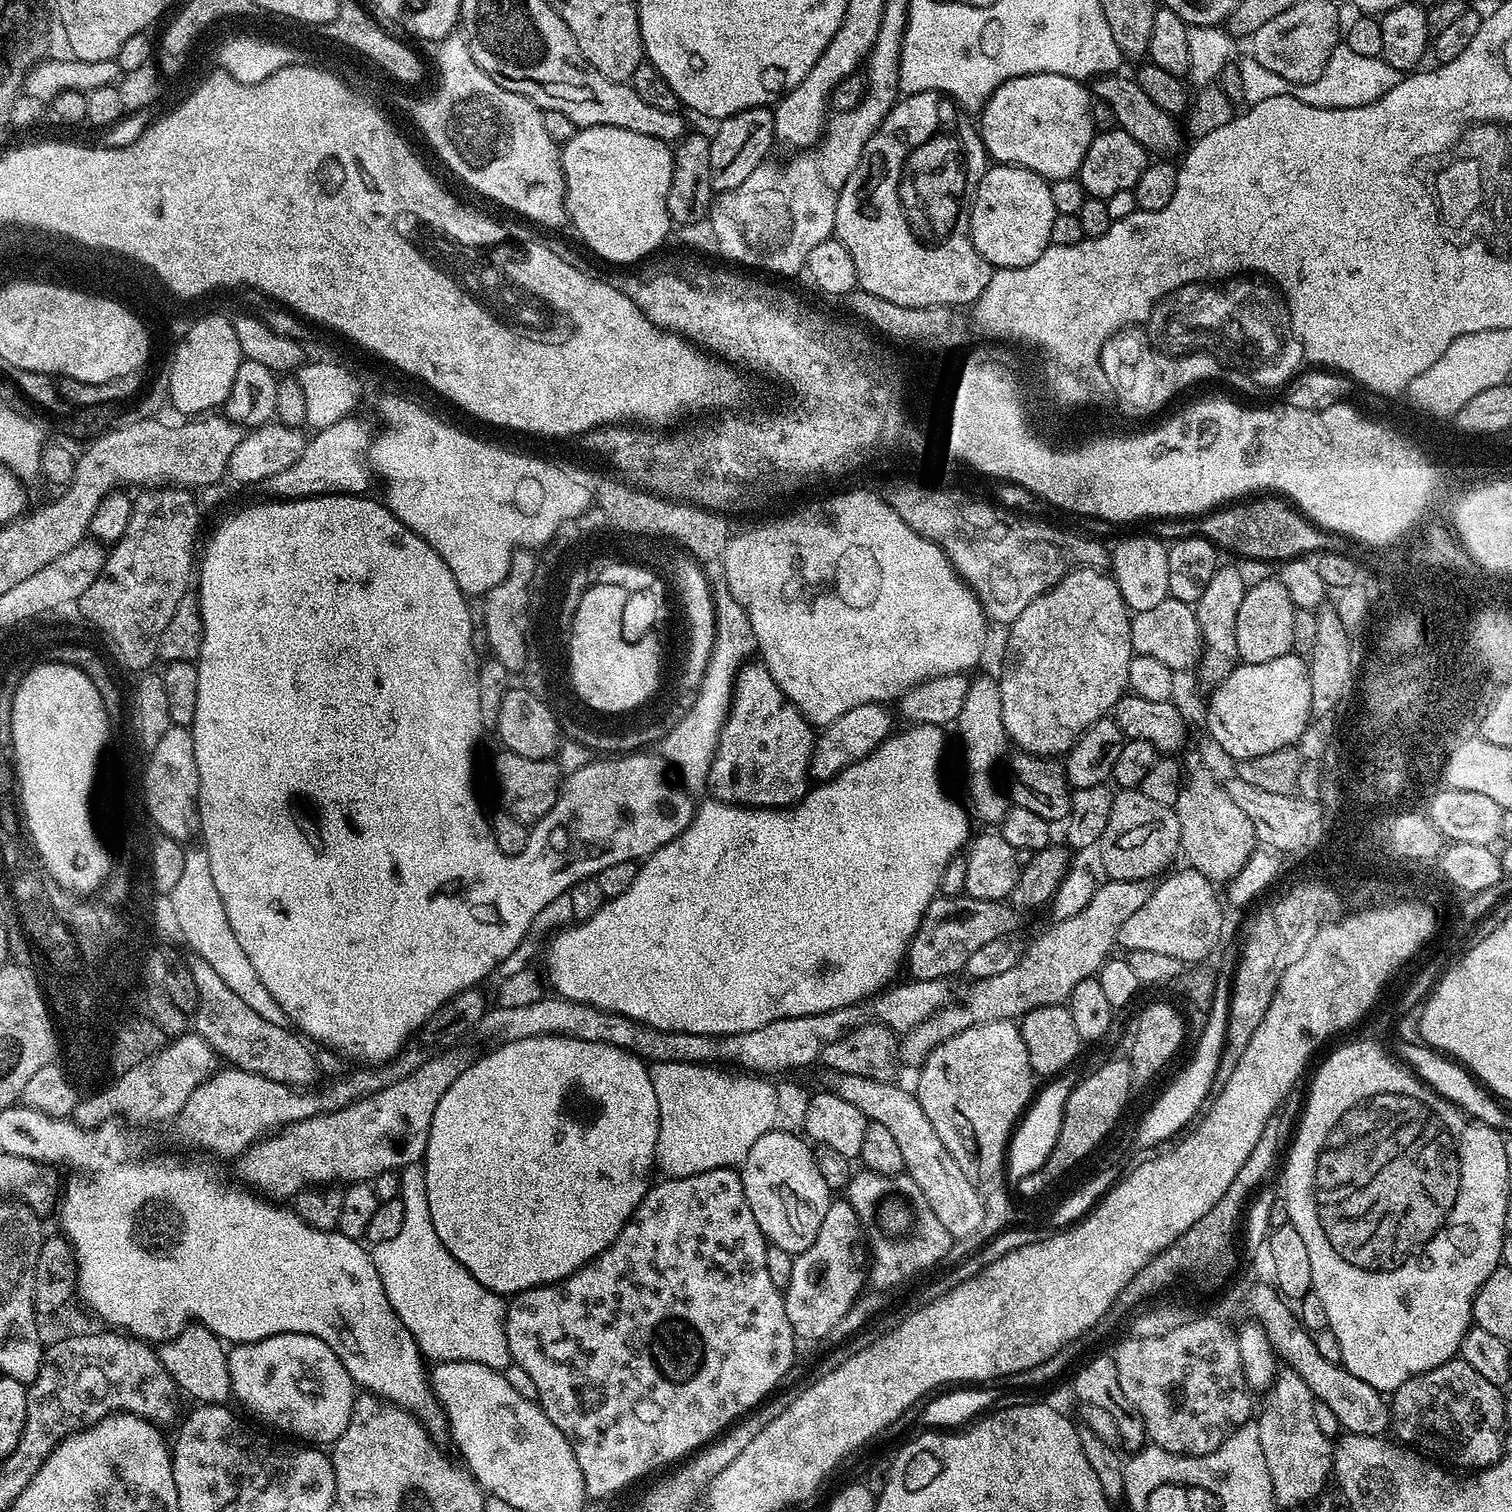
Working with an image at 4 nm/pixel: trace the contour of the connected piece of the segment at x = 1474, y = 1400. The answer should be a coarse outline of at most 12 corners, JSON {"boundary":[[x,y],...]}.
{"boundary":[[1459,1358],[1391,1393],[1390,1428],[1456,1470],[1506,1451],[1501,1389]]}

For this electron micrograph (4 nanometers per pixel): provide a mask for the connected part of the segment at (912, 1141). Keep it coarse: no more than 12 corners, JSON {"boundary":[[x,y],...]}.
{"boundary":[[839,1073],[833,1092],[893,1135],[905,1173],[953,1238],[985,1199],[915,1093]]}

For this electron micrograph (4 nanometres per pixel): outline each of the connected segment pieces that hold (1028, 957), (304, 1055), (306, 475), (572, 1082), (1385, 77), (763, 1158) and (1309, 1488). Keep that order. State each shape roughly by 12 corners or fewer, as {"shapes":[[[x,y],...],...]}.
{"shapes":[[[1105,879],[1010,970],[903,1033],[919,1066],[970,1026],[1064,1004],[1099,973],[1146,880]],[[204,958],[186,960],[195,1033],[233,1067],[306,1088],[318,1066]],[[353,414],[311,433],[269,497],[364,494],[374,428]],[[500,1042],[442,1094],[434,1234],[511,1298],[653,1179],[649,1065]],[[1337,44],[1326,70],[1290,85],[1239,61],[1249,105],[1292,95],[1310,106],[1370,106],[1402,78],[1383,58]],[[777,1126],[739,1174],[773,1248],[818,1238],[834,1192],[813,1145]],[[1290,1367],[1263,1393],[1258,1438],[1277,1509],[1333,1475],[1316,1397]]]}

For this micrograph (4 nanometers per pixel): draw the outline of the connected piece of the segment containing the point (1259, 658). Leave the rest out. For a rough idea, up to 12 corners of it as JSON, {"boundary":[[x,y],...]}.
{"boundary":[[1283,579],[1249,587],[1238,609],[1246,664],[1292,652],[1294,614]]}

